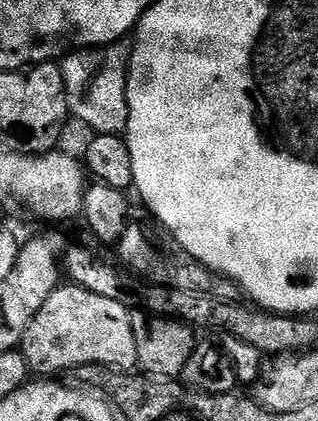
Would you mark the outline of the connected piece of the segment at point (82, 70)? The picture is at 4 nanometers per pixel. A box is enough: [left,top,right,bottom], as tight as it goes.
[62,42,130,135]

